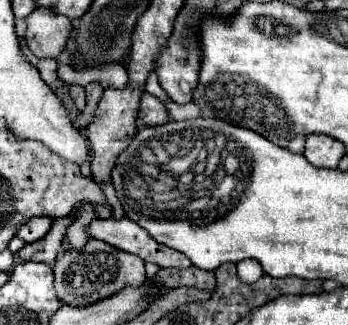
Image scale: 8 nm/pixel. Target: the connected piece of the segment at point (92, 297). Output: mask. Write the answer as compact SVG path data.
M90 240L80 252L64 252L64 256L60 256L54 266L54 284L56 284L58 298L72 306L94 304L102 298L112 296L114 292L122 290L128 284L138 286L144 280L146 274L144 274L142 258L116 250L112 244L100 240Z

